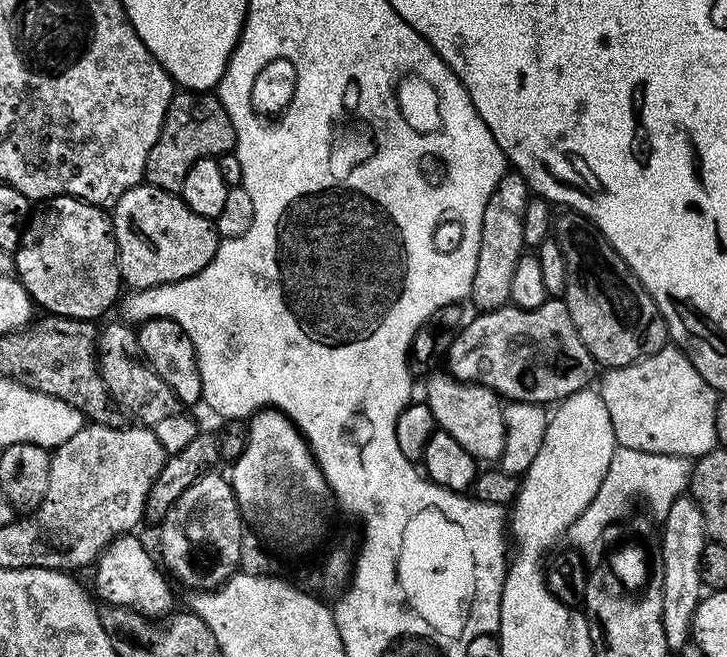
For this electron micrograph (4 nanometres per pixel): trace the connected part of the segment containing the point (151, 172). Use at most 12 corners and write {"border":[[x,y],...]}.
{"border":[[177,91],[144,180],[179,194],[194,162],[233,151],[219,95]]}

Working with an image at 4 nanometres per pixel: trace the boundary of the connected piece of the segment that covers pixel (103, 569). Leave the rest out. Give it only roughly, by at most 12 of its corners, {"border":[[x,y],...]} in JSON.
{"border":[[136,534],[96,561],[105,605],[149,618],[173,611],[169,577]]}

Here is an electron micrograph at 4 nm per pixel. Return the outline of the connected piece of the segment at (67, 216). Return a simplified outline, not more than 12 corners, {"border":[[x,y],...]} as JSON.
{"border":[[54,196],[14,272],[45,313],[99,321],[121,299],[103,207]]}

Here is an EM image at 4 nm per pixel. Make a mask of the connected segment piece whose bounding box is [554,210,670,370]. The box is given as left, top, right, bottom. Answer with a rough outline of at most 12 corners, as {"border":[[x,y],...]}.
{"border":[[581,212],[555,217],[562,297],[601,369],[658,354],[668,327]]}

